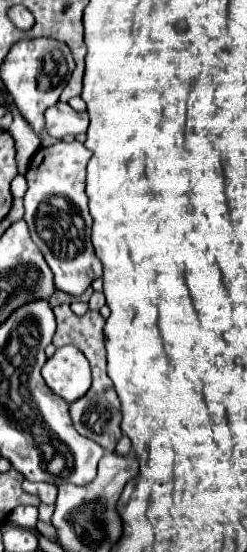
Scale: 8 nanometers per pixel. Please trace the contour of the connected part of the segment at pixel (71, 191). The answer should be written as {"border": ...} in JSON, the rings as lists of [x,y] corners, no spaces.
{"border":[[[60,141],[46,147],[40,165],[32,163],[26,173],[28,191],[24,195],[24,219],[30,227],[32,241],[40,247],[50,265],[56,287],[76,297],[82,295],[94,279],[102,277],[102,263],[90,241],[92,215],[88,213],[88,197],[84,193],[88,157],[90,151],[78,141]]]}

